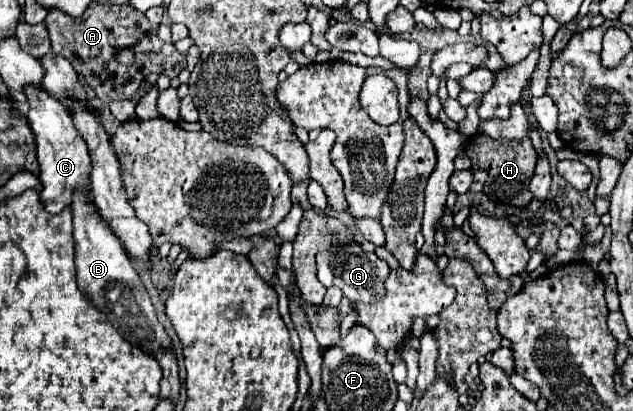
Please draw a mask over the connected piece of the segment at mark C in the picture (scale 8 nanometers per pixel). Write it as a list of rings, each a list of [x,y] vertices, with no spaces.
[[[30,84],[26,86],[24,94],[26,94],[28,104],[30,104],[30,112],[26,118],[28,118],[30,128],[34,132],[34,138],[36,138],[36,154],[38,154],[38,162],[40,162],[40,180],[44,184],[44,190],[42,190],[44,208],[50,214],[60,214],[64,210],[64,206],[70,206],[72,192],[76,188],[82,192],[88,192],[88,184],[90,184],[88,148],[72,124],[70,112],[66,110],[66,106],[56,96],[50,96],[44,88],[36,88]]]

